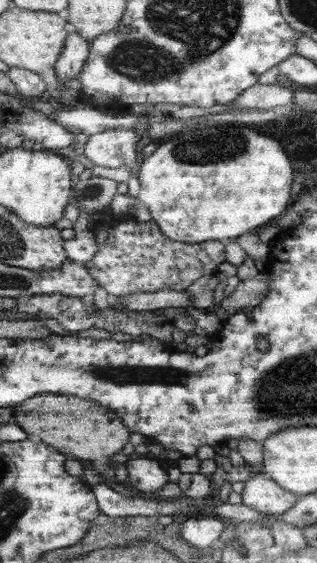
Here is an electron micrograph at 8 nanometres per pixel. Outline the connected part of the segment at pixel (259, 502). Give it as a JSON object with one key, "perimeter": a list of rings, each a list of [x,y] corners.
{"perimeter":[[[263,471],[244,483],[243,503],[267,515],[284,515],[298,503],[299,495],[278,485]]]}

